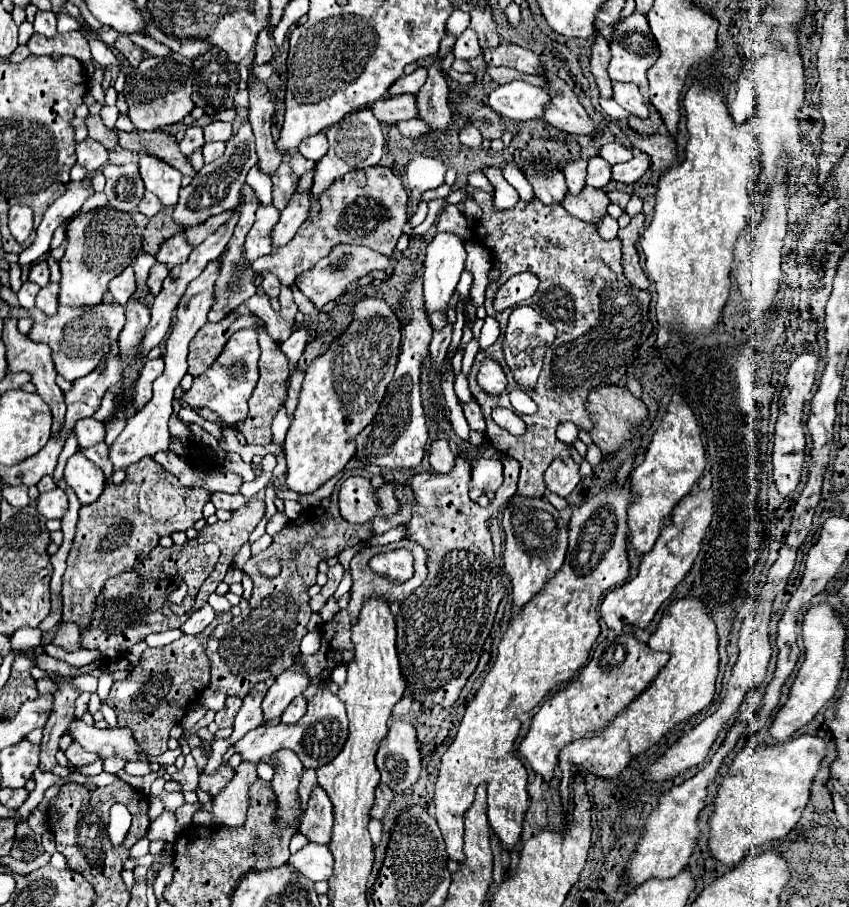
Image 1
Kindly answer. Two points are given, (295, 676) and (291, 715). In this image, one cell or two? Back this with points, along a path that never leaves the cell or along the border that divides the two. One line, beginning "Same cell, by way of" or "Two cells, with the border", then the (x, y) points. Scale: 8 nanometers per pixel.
Two cells, with the border (281, 722), (281, 715), (284, 713), (284, 710), (286, 710), (296, 696), (301, 695)

